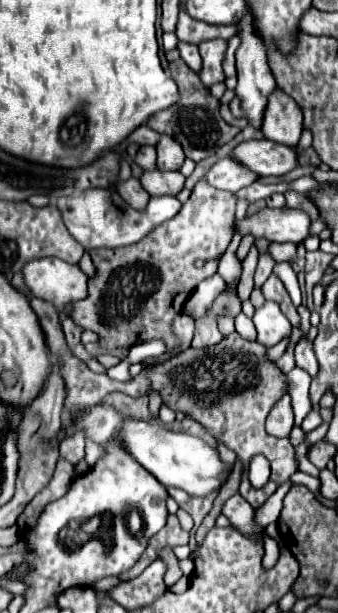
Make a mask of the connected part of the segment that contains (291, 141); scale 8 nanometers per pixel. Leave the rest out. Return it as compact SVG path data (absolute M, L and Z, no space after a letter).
M277 88L267 104L265 122L261 126L263 136L277 144L295 148L299 144L299 138L303 132L301 122L303 122L303 116L301 116L299 106Z

